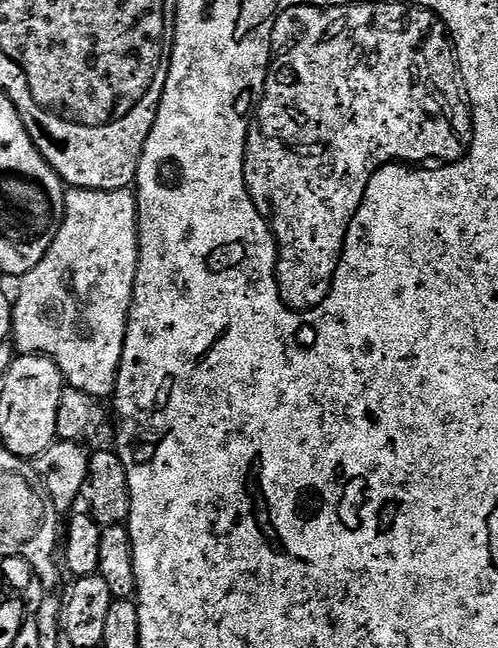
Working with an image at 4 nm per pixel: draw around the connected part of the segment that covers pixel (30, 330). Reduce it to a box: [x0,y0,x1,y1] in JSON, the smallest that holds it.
[10,188,139,398]

